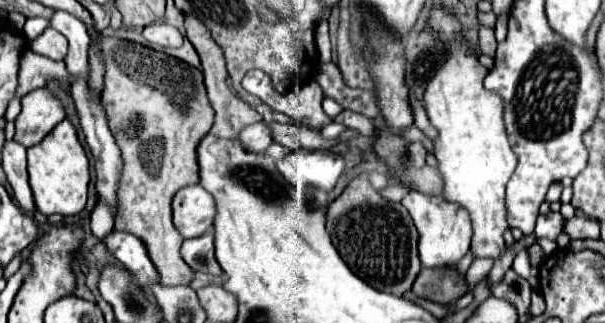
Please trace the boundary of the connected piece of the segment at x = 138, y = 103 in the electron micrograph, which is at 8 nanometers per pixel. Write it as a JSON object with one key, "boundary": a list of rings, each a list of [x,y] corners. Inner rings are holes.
{"boundary":[[[100,38],[106,60],[102,106],[124,160],[114,230],[130,232],[144,242],[162,284],[190,284],[192,270],[180,258],[184,238],[172,222],[172,198],[182,186],[200,180],[196,146],[214,124],[204,76],[198,68],[168,54],[120,38]],[[132,128],[138,128],[136,136],[128,136]]]}

